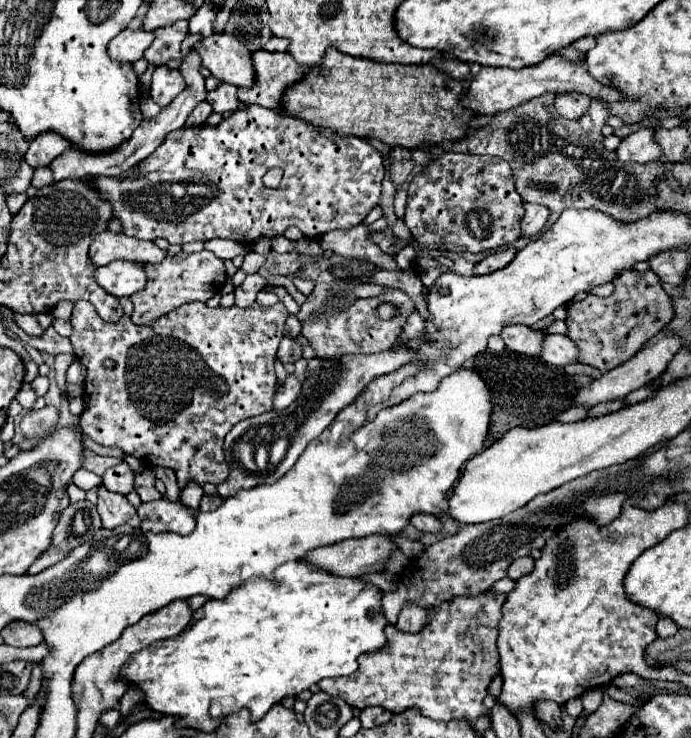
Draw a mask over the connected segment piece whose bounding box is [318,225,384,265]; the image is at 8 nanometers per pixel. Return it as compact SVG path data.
M356 225L348 231L330 231L318 239L318 243L324 251L334 251L342 257L358 257L376 265L384 259L384 253L370 239L368 225Z

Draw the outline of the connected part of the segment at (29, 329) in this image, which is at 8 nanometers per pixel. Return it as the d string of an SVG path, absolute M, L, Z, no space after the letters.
M14 313L14 321L16 325L28 333L28 335L34 335L34 337L40 337L44 333L44 329L38 325L38 319L36 315L20 315L20 313Z

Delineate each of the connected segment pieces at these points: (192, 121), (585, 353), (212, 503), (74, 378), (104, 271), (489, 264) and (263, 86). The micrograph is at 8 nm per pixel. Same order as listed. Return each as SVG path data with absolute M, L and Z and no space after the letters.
M202 101L202 103L190 113L190 117L188 117L188 121L186 121L186 127L198 127L198 125L204 125L210 113L212 113L212 107L208 105L208 101Z
M628 269L628 273L618 273L612 283L614 291L610 297L602 299L588 295L584 301L570 301L566 305L568 337L580 351L578 361L596 367L602 373L634 357L642 345L660 333L672 319L672 301L652 271L638 273L634 269Z
M204 494L200 501L199 510L201 512L214 511L221 505L222 501L222 498L218 495L208 496Z
M76 359L70 367L68 367L68 373L66 373L66 381L68 383L84 383L84 377L86 377L86 369L84 369L84 365Z
M112 261L106 267L98 267L96 281L114 297L130 297L146 287L146 273L140 263Z
M508 247L508 249L502 249L502 251L490 253L488 257L484 257L484 259L474 267L474 275L486 275L486 273L504 269L504 267L514 259L514 255L516 255L516 249L514 249L514 247Z
M258 49L252 53L252 65L256 67L256 85L252 85L250 89L238 89L238 97L242 103L254 103L254 105L262 105L262 107L272 107L274 111L280 109L280 99L282 93L294 85L296 81L300 81L304 77L304 69L296 63L296 59L290 57L290 53L268 53L264 49Z

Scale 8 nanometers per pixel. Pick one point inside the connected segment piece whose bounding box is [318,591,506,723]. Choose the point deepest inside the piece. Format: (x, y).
(444, 674)

